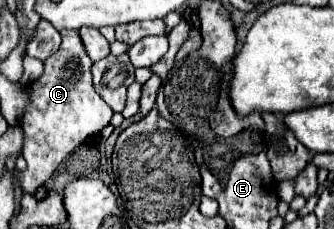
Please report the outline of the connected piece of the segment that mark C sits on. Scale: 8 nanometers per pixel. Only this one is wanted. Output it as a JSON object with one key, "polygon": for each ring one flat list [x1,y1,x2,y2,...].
{"polygon":[[64,29,60,35,60,49,44,61,44,73,28,87,30,101,20,119,20,127,24,131,22,157,26,159,28,167,18,175,18,185,26,193,36,193,36,189,54,175,58,165,78,145,82,145,88,135,100,133,100,129,104,129,112,119,112,109,92,87,92,61,82,47,78,31]]}

